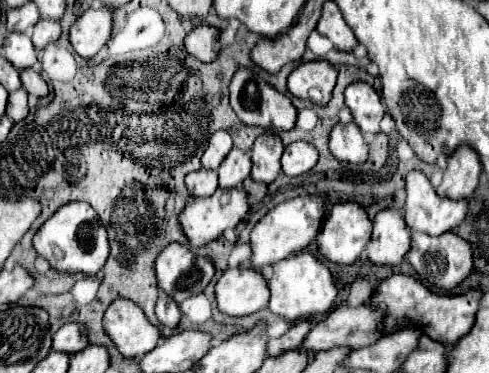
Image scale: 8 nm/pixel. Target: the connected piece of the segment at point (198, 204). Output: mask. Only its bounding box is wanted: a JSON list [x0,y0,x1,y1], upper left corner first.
[180,187,250,247]

